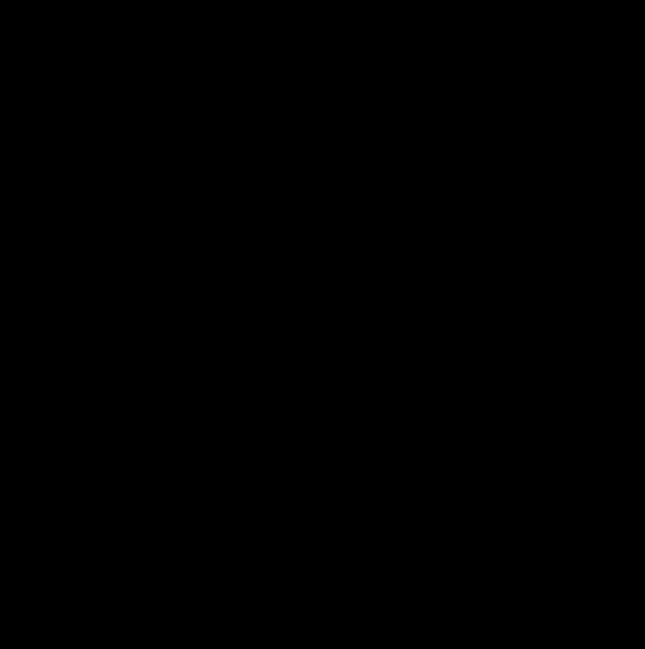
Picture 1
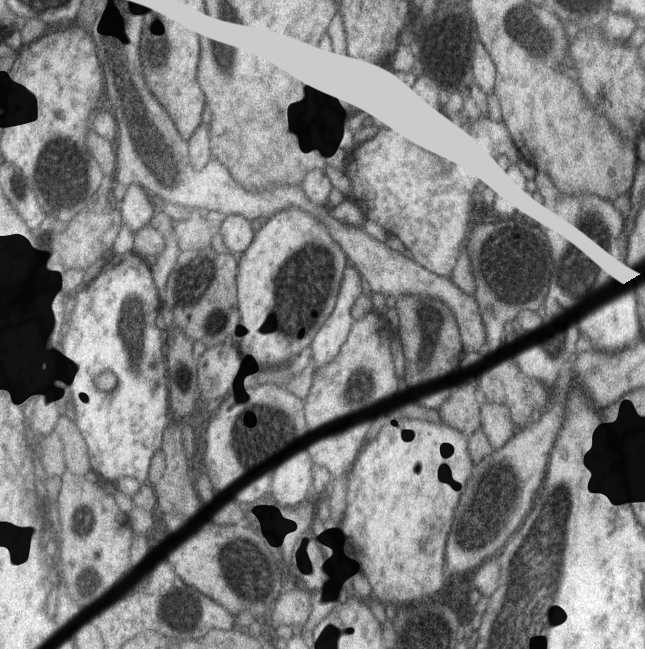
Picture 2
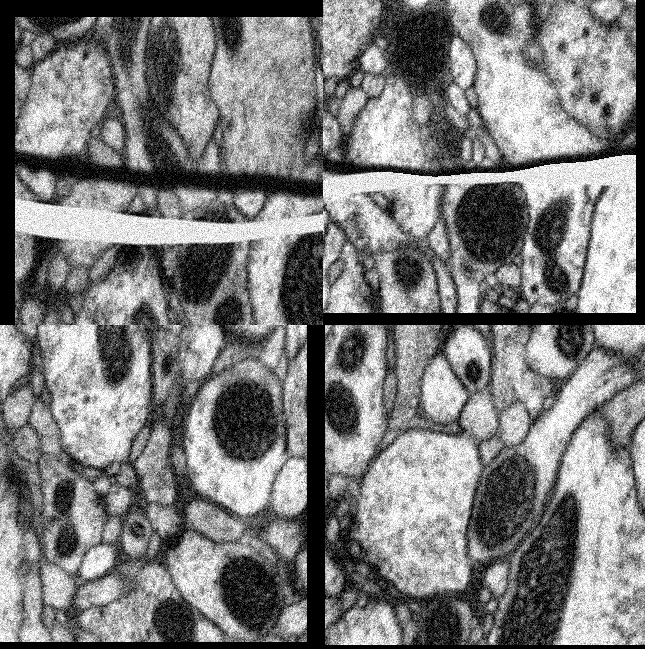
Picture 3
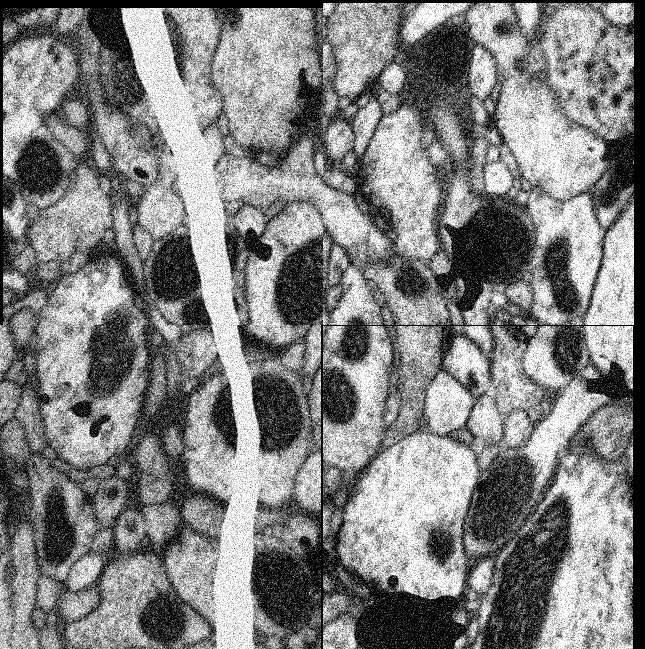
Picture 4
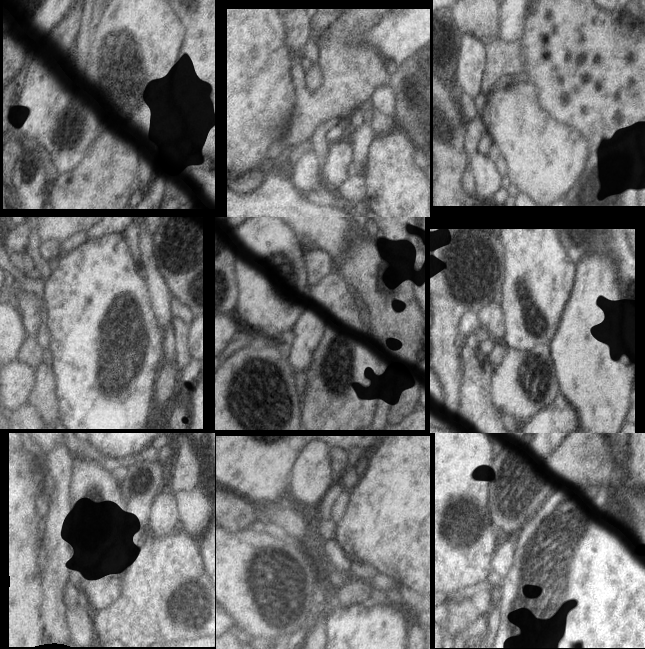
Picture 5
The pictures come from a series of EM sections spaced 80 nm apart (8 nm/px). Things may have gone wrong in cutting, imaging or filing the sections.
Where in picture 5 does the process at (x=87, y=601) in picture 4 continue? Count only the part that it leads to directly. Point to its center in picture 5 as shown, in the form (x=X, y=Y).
(x=101, y=592)

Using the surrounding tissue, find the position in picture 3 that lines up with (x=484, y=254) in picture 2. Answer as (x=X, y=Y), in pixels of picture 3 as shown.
(x=466, y=211)

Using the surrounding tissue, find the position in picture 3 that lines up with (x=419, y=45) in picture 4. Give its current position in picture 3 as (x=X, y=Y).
(x=397, y=31)

